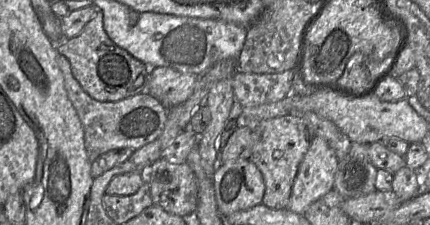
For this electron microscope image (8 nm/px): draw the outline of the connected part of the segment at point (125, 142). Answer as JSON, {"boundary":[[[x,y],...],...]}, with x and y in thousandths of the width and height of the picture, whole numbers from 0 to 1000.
{"boundary":[[[144,244],[133,280],[147,338],[156,427],[179,498],[195,573],[195,644],[212,720],[235,684],[265,662],[319,667],[358,627],[377,591],[391,524],[391,484],[347,413],[326,413],[270,453],[233,453],[212,436],[167,333],[160,271]]]}

